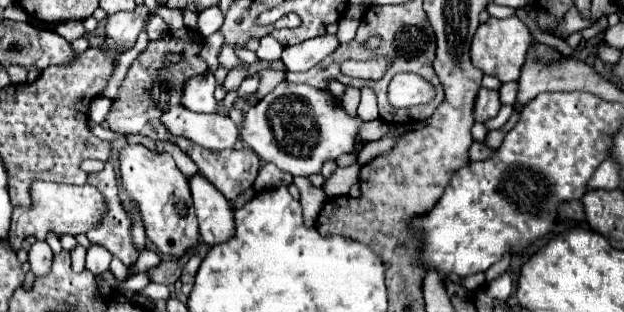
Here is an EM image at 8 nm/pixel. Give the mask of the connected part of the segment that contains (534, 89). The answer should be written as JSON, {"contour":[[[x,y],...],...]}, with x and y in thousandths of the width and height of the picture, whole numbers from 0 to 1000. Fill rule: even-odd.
{"contour":[[[851,170],[830,263],[830,304],[822,346],[835,356],[838,337],[845,337],[851,311],[867,292],[921,292],[921,272],[931,272],[928,292],[954,298],[954,279],[960,279],[960,234],[918,183],[899,183],[886,208],[867,208]]]}

